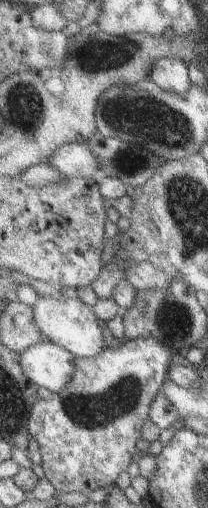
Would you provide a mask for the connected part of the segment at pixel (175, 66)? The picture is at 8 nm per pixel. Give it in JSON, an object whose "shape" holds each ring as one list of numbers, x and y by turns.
{"shape":[[166,56,155,61,147,75,164,91,184,93,191,84,185,61,176,56]]}

